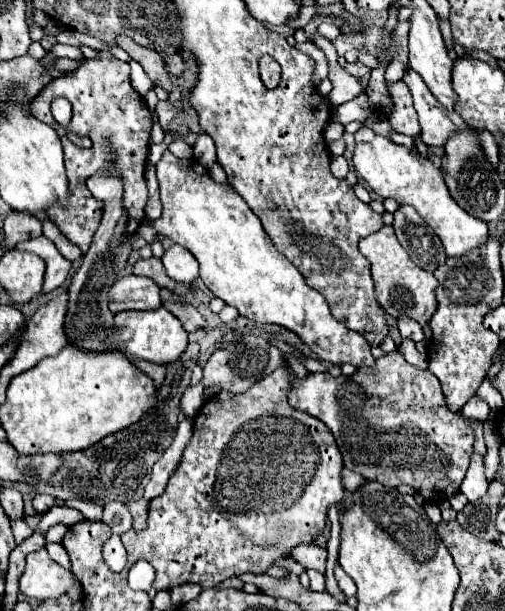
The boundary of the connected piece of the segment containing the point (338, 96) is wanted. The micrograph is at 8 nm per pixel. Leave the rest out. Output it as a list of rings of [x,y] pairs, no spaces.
[[[313,35],[313,43],[327,55],[329,61],[329,79],[333,83],[333,91],[327,95],[327,101],[337,107],[341,103],[347,103],[351,99],[355,99],[357,95],[361,95],[365,91],[361,79],[355,79],[351,73],[347,73],[339,63],[337,63],[337,51],[333,47],[331,41],[323,39],[321,35]]]

